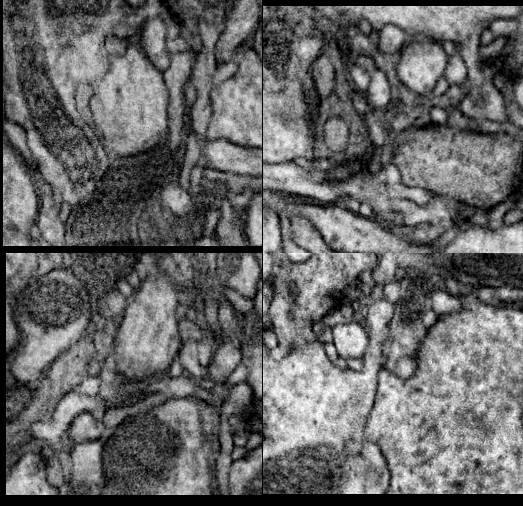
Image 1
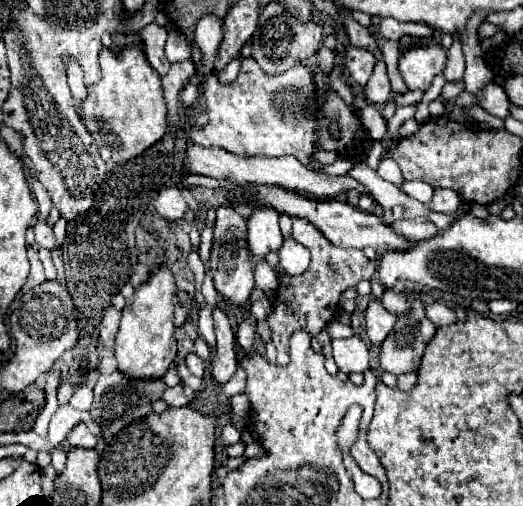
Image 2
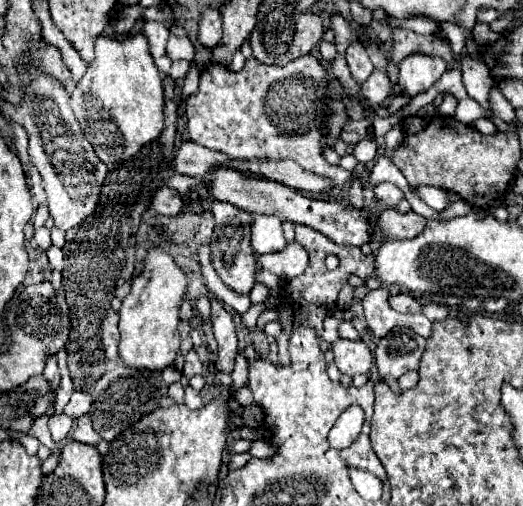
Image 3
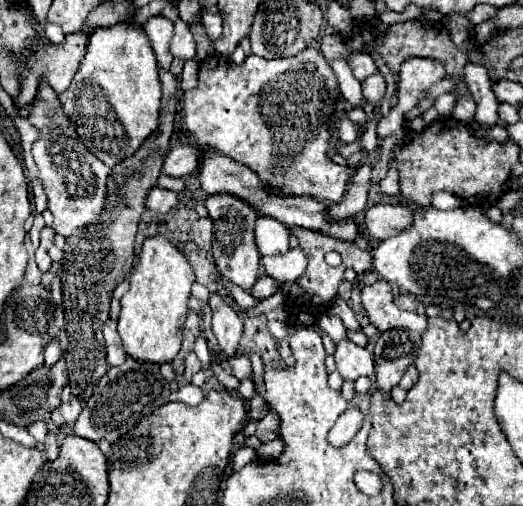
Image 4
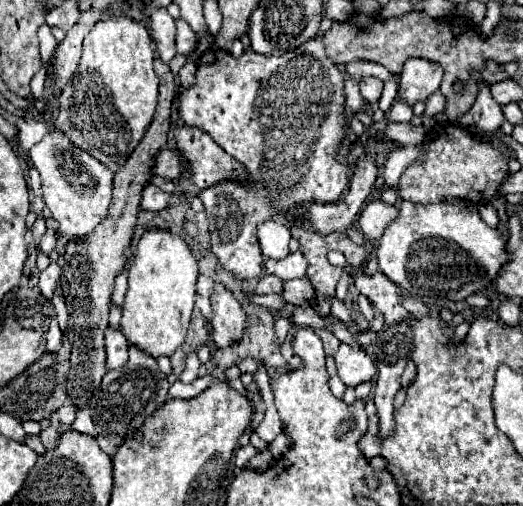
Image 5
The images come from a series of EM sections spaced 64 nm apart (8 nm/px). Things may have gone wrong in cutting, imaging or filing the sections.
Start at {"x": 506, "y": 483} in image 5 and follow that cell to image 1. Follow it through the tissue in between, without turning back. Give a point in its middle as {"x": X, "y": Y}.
{"x": 456, "y": 436}

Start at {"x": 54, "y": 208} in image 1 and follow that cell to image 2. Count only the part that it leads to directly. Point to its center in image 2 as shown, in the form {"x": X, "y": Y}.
{"x": 45, "y": 234}

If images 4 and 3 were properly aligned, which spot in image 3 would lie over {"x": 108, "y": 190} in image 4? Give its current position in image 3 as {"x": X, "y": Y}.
{"x": 108, "y": 190}

